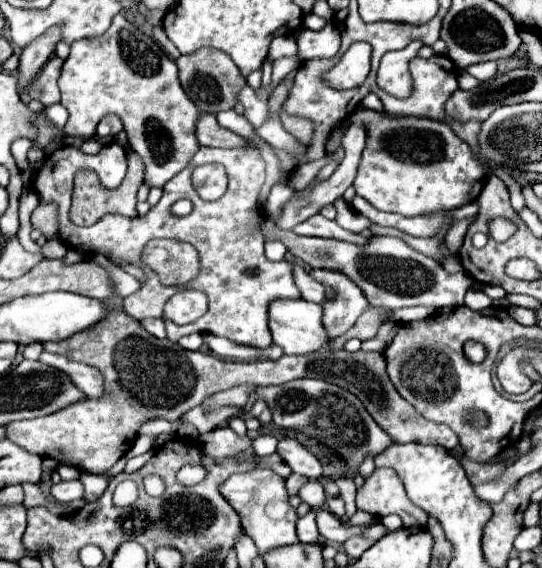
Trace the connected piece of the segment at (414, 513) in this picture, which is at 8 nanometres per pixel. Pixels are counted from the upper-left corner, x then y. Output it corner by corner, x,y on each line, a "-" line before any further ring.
377,468
373,476
357,490
357,508
375,518
399,514
405,526
425,528
427,514
407,497
401,479
392,468

